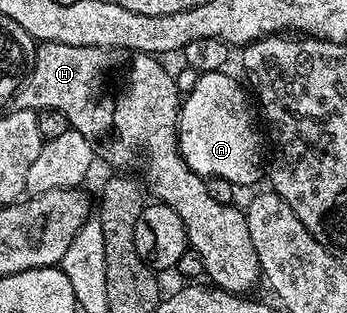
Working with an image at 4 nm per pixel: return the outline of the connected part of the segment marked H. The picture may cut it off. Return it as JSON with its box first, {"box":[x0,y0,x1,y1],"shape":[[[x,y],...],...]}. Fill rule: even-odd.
{"box":[19,41,262,295],"shape":[[[43,41],[37,45],[37,58],[33,64],[33,69],[28,75],[24,85],[19,90],[19,105],[23,109],[32,109],[34,111],[44,112],[61,112],[69,121],[70,129],[79,131],[79,135],[84,137],[93,144],[96,156],[101,157],[107,164],[113,168],[113,171],[137,171],[133,169],[149,169],[143,176],[144,184],[147,186],[148,192],[153,193],[158,202],[167,207],[171,207],[171,211],[175,211],[175,215],[179,215],[179,219],[183,219],[183,227],[187,238],[188,248],[194,249],[203,259],[203,267],[205,268],[205,277],[218,289],[225,289],[228,293],[238,295],[248,294],[248,289],[253,289],[262,280],[261,264],[255,255],[255,247],[251,243],[251,231],[247,231],[247,223],[245,222],[245,214],[240,208],[233,205],[220,205],[215,203],[215,199],[211,199],[211,195],[207,191],[205,181],[198,173],[192,173],[187,167],[187,163],[181,157],[181,152],[177,146],[177,119],[181,111],[182,94],[177,94],[177,85],[173,82],[173,77],[160,65],[156,56],[147,53],[134,53],[131,49],[100,49],[99,47],[71,47],[67,43],[51,43]]]}

